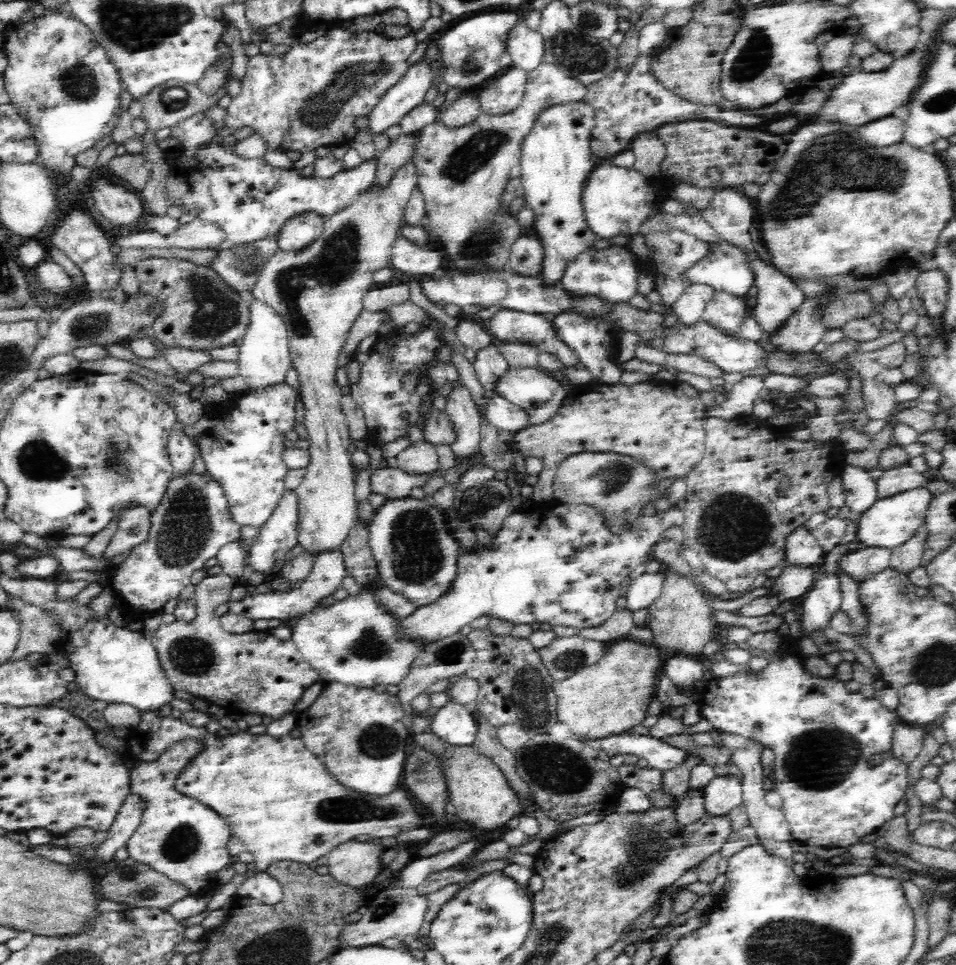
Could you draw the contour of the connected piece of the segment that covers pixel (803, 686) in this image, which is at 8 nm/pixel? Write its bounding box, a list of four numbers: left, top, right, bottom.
[697,648,908,848]

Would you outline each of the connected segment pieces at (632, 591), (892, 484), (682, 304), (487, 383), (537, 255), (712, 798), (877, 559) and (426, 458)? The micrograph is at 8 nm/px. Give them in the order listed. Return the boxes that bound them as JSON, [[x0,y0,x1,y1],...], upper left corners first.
[[626,569,663,614],[876,462,930,498],[671,282,715,323],[473,343,510,391],[506,228,544,275],[704,775,743,817],[837,546,891,579],[395,441,438,474]]

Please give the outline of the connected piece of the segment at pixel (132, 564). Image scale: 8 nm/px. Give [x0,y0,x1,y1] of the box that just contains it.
[109,469,241,622]

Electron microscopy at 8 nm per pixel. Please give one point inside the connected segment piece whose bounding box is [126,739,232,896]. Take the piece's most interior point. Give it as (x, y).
(178, 837)

